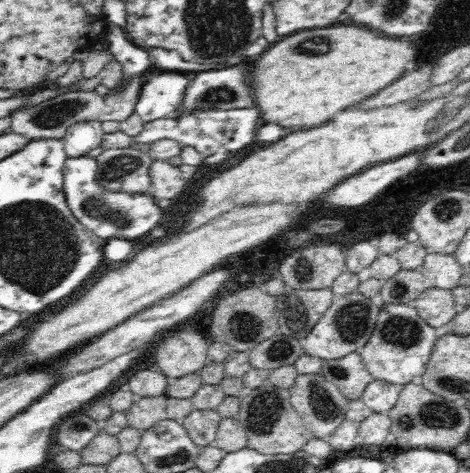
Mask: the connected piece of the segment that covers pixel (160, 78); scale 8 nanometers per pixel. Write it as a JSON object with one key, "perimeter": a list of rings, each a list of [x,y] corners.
{"perimeter":[[[156,73],[146,80],[135,112],[144,124],[172,118],[183,107],[191,79],[177,73]]]}

